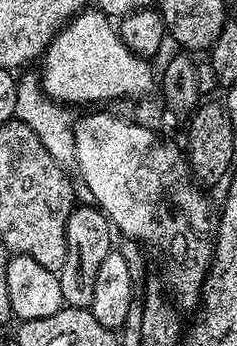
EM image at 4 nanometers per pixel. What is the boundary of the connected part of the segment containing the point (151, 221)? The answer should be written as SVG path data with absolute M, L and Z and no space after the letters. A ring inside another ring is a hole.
M85 114L82 118L80 115L73 126L73 139L75 170L81 173L93 197L90 199L108 216L114 231L125 234L126 239L140 244L150 255L161 254L160 273L168 293L175 296L176 305L182 311L192 306L194 309L200 303L201 289L213 262L213 243L217 241L219 218L210 195L195 181L182 147L180 150L151 127L140 126L117 114Z

